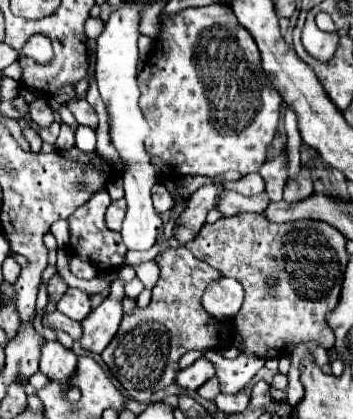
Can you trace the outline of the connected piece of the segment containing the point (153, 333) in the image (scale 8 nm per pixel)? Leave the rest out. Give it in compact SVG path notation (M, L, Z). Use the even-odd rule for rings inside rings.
M186 247L168 249L156 257L160 265L160 279L152 289L152 301L142 311L134 307L124 315L118 333L110 345L102 351L102 359L122 387L140 403L164 387L168 387L178 373L178 359L190 351L204 351L214 347L226 347L230 343L230 325L212 319L200 305L206 285L220 277L220 273L190 255Z

